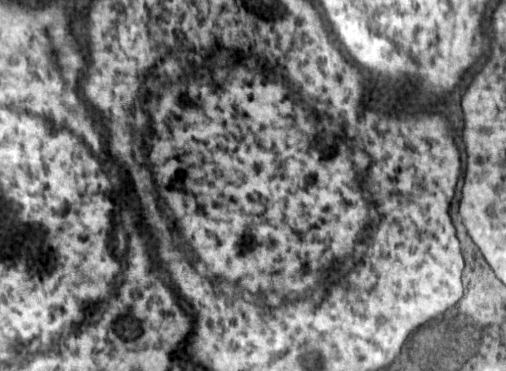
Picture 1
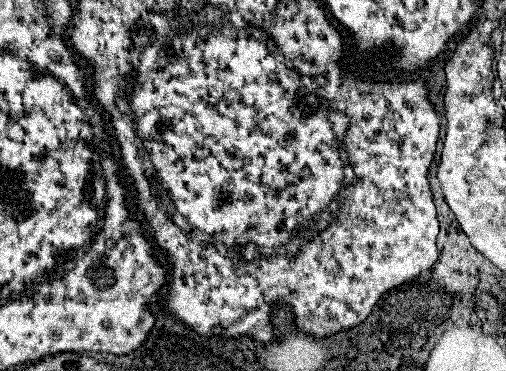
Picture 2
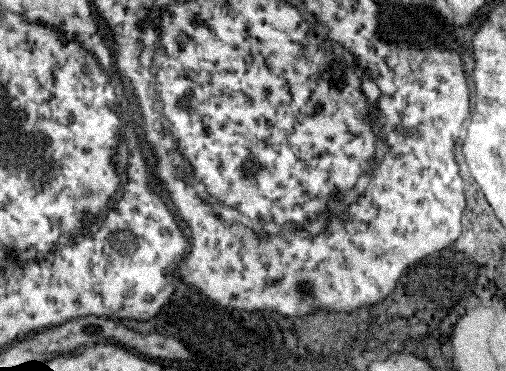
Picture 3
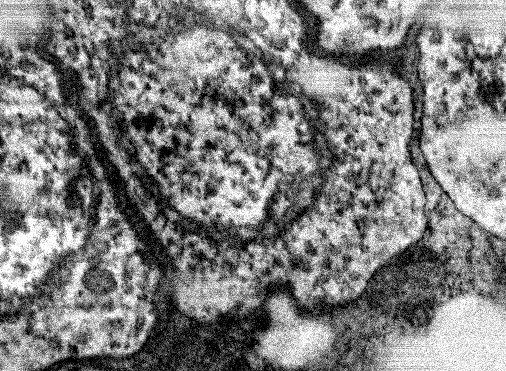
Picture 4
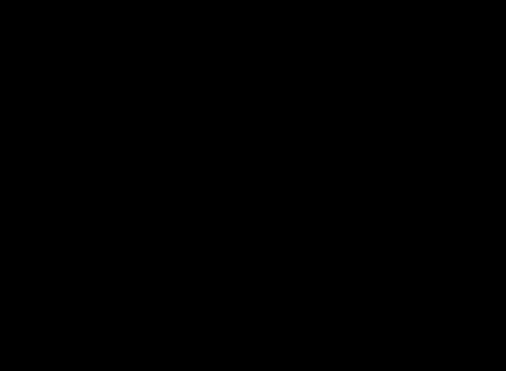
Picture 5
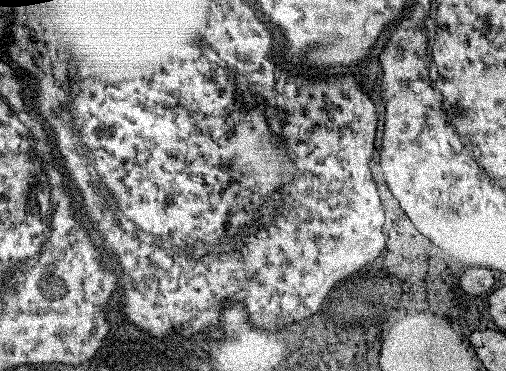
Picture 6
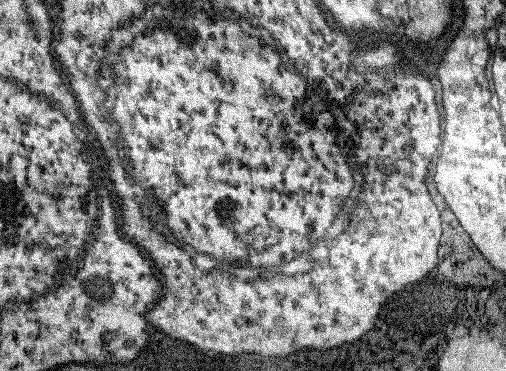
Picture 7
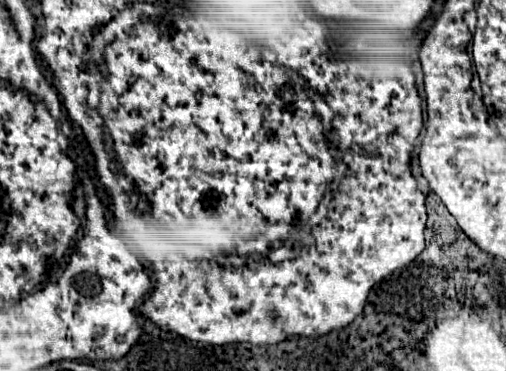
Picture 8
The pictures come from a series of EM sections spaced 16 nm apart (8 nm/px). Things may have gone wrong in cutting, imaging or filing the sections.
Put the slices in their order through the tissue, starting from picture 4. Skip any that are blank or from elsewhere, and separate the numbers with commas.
4, 6, 2, 1, 3, 8, 7

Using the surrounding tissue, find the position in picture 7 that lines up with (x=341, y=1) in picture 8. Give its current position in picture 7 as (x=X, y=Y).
(x=362, y=14)

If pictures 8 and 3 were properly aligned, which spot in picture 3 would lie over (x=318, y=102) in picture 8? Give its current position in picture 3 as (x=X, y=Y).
(x=368, y=80)

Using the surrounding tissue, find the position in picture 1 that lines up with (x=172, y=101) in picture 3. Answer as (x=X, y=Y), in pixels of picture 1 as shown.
(x=165, y=182)

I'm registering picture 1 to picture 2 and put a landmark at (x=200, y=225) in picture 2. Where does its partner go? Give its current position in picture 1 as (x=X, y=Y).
(x=224, y=271)

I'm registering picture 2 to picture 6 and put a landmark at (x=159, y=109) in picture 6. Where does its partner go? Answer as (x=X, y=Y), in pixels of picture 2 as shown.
(x=221, y=106)

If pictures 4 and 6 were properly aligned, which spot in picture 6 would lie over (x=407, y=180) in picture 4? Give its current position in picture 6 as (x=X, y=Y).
(x=366, y=197)

